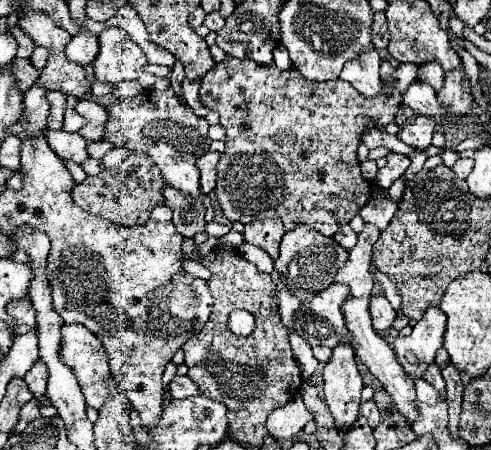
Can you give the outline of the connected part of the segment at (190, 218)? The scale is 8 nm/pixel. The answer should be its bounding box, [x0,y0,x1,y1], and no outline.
[165,186,205,238]

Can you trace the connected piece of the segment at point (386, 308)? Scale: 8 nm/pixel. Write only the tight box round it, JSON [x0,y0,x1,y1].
[369,294,395,330]

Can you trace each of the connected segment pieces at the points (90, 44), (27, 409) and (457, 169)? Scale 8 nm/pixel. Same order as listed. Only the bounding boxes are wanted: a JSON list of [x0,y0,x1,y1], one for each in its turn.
[[65,34,99,66],[13,398,41,432],[453,158,473,178]]

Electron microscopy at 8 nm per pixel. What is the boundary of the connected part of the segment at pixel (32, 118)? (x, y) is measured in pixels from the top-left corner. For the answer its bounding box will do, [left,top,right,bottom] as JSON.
[23,86,49,138]

